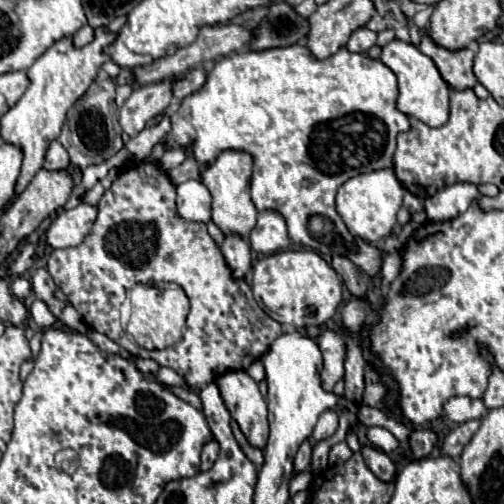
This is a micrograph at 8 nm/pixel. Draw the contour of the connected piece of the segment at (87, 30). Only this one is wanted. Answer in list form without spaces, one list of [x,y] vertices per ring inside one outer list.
[[[86,25],[72,39],[74,39],[74,45],[76,47],[82,47],[82,45],[86,45],[86,43],[90,43],[94,39],[94,29],[90,25]]]

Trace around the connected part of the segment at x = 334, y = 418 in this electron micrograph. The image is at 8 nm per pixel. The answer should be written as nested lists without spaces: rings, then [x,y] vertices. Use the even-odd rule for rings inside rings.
[[[324,411],[314,427],[314,433],[312,437],[316,441],[322,441],[322,439],[328,439],[334,435],[334,431],[338,429],[338,415],[334,411]]]

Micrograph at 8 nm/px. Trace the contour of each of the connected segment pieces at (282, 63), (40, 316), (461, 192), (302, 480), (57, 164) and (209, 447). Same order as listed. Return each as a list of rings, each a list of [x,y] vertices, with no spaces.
[[[290,45],[290,47],[278,47],[278,49],[268,49],[268,51],[242,51],[242,53],[234,53],[230,57],[222,57],[218,61],[214,61],[212,71],[208,73],[208,81],[206,85],[198,91],[188,95],[186,99],[182,99],[180,109],[172,115],[172,139],[184,147],[186,151],[190,151],[196,161],[204,167],[210,161],[214,161],[218,157],[218,153],[226,151],[226,149],[242,149],[248,151],[254,157],[254,169],[252,169],[252,201],[256,205],[258,211],[278,211],[282,213],[282,217],[286,219],[288,225],[288,235],[290,239],[300,245],[300,247],[308,247],[312,251],[318,251],[326,257],[332,255],[344,255],[348,257],[356,267],[360,267],[366,275],[376,275],[380,271],[380,263],[382,263],[382,251],[378,251],[376,247],[372,247],[370,243],[366,243],[360,237],[354,237],[348,227],[344,225],[344,221],[340,219],[340,215],[336,213],[334,207],[334,197],[338,187],[360,175],[360,173],[370,173],[370,171],[378,171],[378,169],[390,169],[392,167],[392,155],[396,151],[396,137],[398,133],[404,133],[410,129],[410,117],[402,111],[398,111],[396,107],[396,99],[398,99],[398,87],[396,87],[396,75],[390,71],[390,67],[386,67],[382,61],[378,59],[370,59],[364,53],[352,53],[346,47],[342,47],[336,55],[328,57],[328,59],[314,59],[314,55],[310,55],[310,49],[304,45]]]
[[[35,300],[32,303],[29,313],[35,323],[43,330],[55,325],[57,322],[56,317],[49,311],[47,305],[40,300]]]
[[[472,183],[450,185],[426,199],[428,221],[448,221],[464,213],[470,207],[470,203],[478,197],[480,197],[478,187]]]
[[[300,471],[300,473],[296,473],[294,479],[292,479],[292,483],[290,483],[290,495],[308,489],[310,483],[312,483],[312,473],[310,473],[310,471]]]
[[[52,141],[44,157],[44,167],[56,171],[56,169],[66,169],[68,165],[70,165],[70,157],[66,155],[66,149],[58,141]]]
[[[216,439],[208,441],[208,443],[202,447],[202,471],[208,471],[208,469],[214,465],[214,461],[216,461],[216,457],[218,457],[218,451],[220,451],[220,447],[218,447],[218,441],[216,441]]]

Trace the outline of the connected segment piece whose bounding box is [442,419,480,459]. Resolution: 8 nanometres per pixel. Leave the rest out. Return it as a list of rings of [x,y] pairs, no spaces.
[[[472,419],[472,421],[466,421],[466,423],[458,425],[454,431],[450,431],[446,435],[444,445],[442,445],[442,453],[458,459],[462,449],[464,449],[464,445],[472,439],[472,435],[476,433],[478,427],[480,427],[480,419]]]

